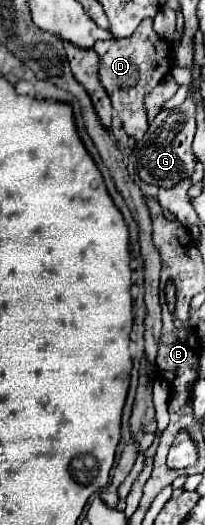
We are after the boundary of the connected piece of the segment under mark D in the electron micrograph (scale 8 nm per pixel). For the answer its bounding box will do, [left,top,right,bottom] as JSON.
[94,21,172,145]

